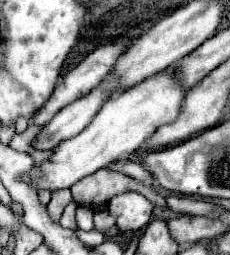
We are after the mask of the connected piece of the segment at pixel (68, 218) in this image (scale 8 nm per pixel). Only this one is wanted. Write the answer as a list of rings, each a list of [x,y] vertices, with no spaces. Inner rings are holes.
[[[71,201],[64,209],[63,214],[60,218],[60,224],[65,228],[76,231],[76,221],[75,215],[77,210],[77,203],[75,201]]]

